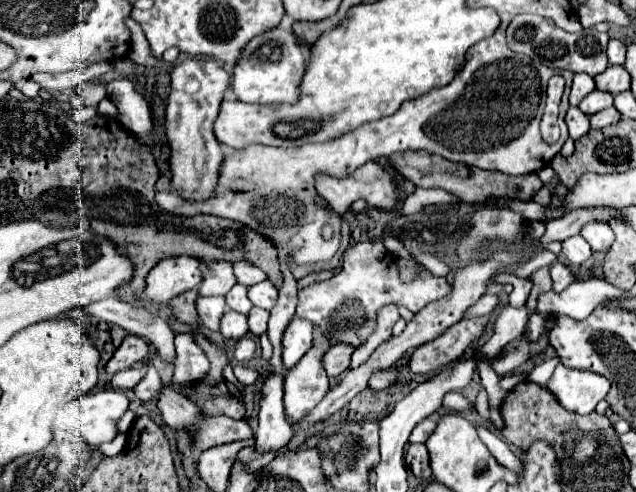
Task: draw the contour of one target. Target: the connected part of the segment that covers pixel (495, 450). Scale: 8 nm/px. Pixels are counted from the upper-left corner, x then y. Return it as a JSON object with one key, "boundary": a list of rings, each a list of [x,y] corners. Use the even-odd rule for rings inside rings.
{"boundary":[[[477,426],[477,434],[479,438],[485,442],[485,446],[491,450],[491,454],[497,458],[497,462],[501,462],[505,468],[519,472],[521,470],[521,462],[519,458],[513,454],[513,450],[509,448],[507,442],[503,442],[503,438],[497,438],[491,430],[487,430],[485,426]]]}

